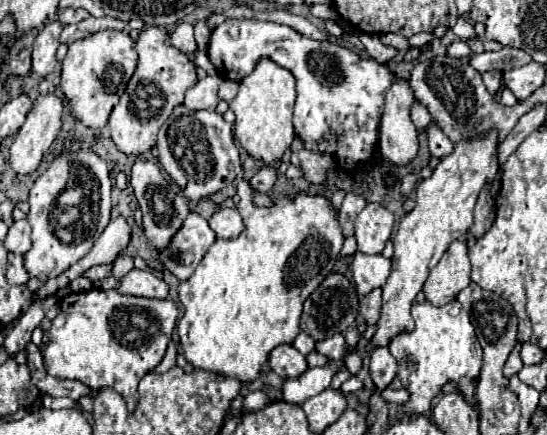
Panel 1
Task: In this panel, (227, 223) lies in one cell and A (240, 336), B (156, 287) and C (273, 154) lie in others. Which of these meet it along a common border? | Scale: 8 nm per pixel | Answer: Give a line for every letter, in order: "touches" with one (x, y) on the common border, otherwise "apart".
A: touches (242, 230)
B: apart
C: apart

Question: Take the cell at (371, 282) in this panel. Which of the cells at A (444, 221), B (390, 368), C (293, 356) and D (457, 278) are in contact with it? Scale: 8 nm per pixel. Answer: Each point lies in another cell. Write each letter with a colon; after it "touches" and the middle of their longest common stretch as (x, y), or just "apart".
A: touches (388, 274)
B: apart
C: apart
D: apart

